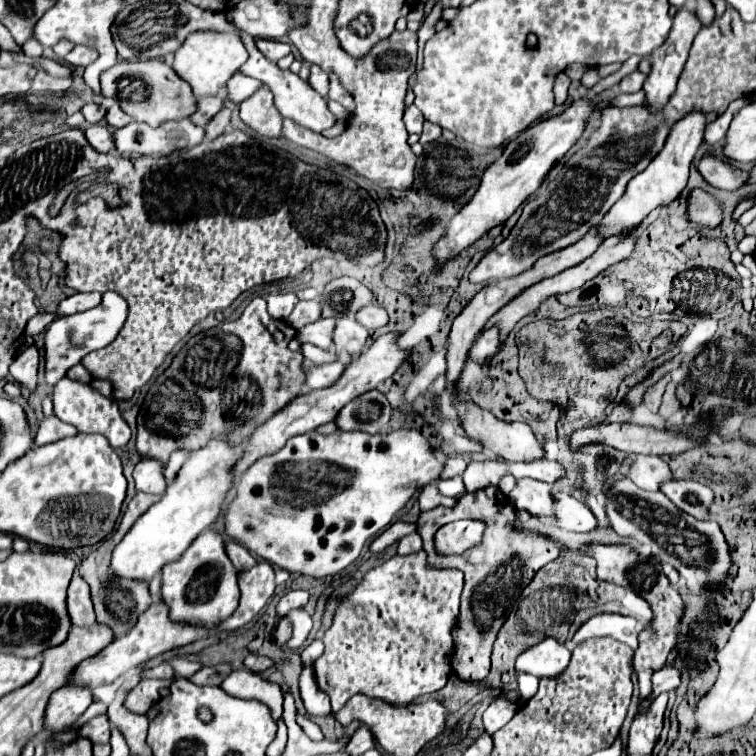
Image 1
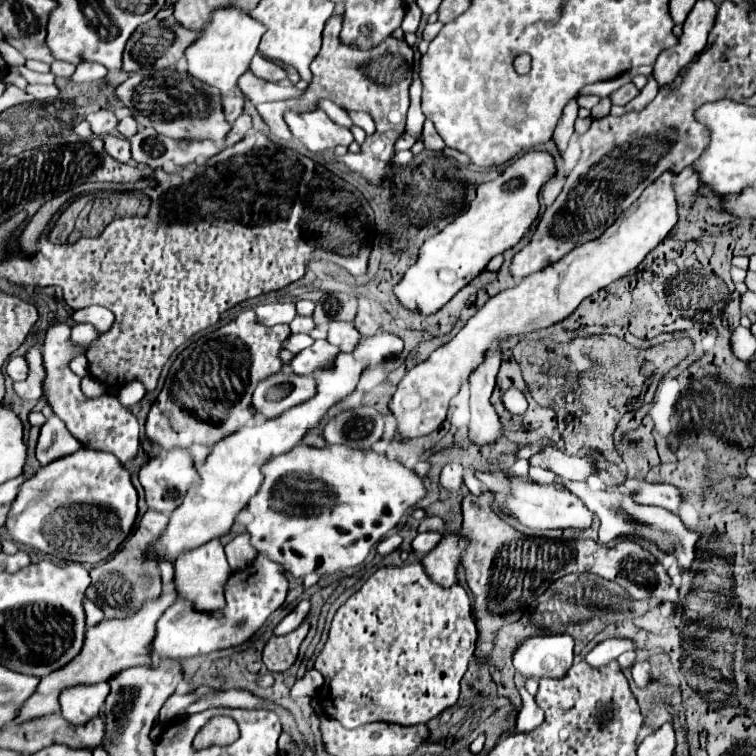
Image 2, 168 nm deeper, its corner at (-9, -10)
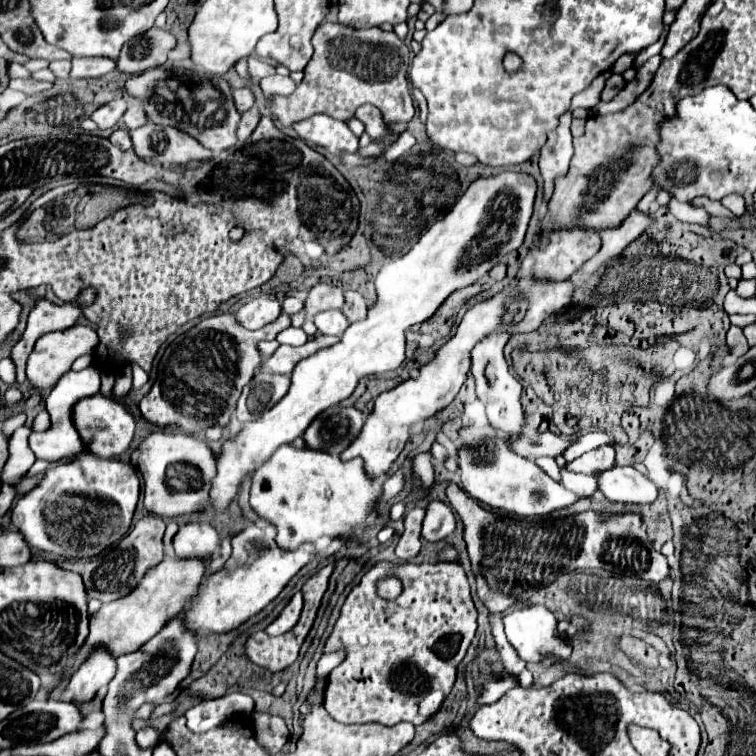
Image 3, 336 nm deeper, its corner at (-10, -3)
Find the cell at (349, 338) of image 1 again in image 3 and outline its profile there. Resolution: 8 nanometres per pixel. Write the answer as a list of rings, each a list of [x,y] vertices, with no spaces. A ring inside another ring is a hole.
[[[323,311],[319,315],[315,315],[315,325],[321,333],[325,335],[343,335],[345,329],[349,327],[349,321],[347,317],[341,313],[341,311]]]

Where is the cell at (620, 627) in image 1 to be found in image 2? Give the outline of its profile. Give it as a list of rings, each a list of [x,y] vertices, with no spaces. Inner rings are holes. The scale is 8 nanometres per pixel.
[[[612,638],[612,640],[604,640],[600,642],[594,650],[590,650],[590,654],[586,654],[586,662],[594,668],[600,668],[600,666],[606,666],[608,662],[616,660],[622,652],[626,650],[634,650],[634,644],[630,640],[624,640],[624,638]]]

